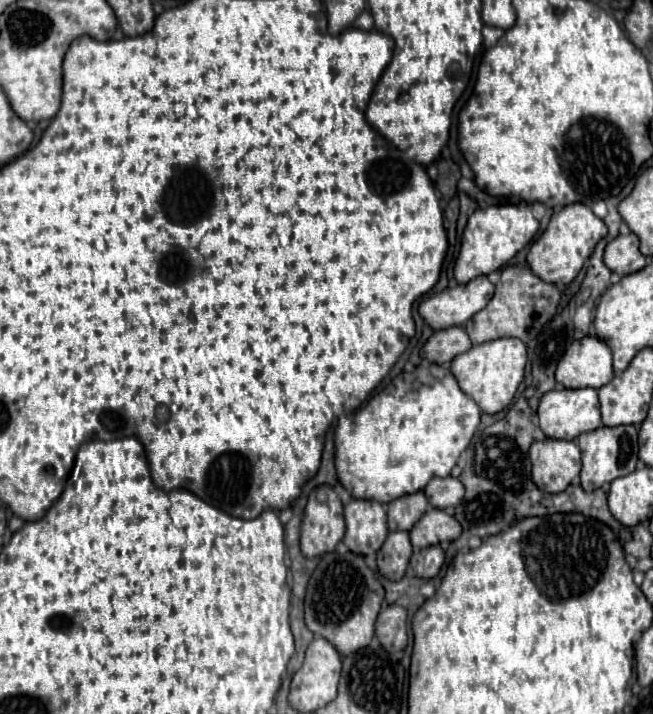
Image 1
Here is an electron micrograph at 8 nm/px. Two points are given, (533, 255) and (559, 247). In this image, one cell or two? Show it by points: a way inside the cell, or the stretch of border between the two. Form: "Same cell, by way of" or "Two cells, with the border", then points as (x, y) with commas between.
Same cell, by way of (538, 255)

